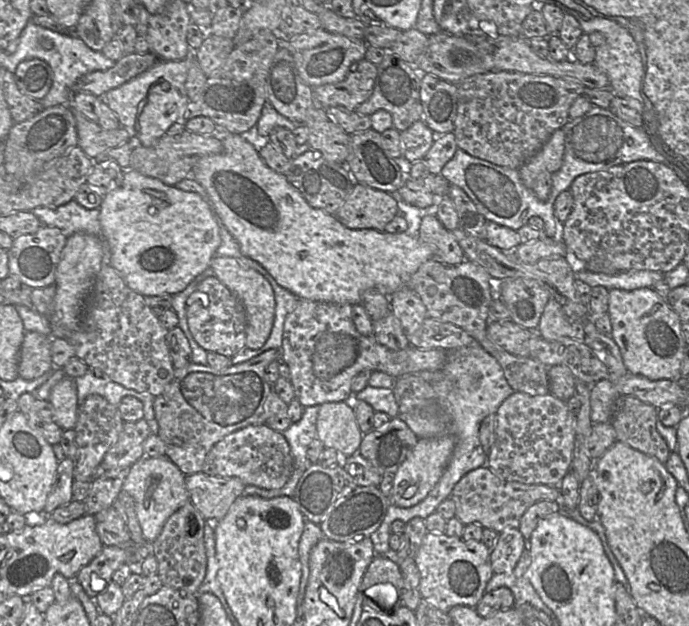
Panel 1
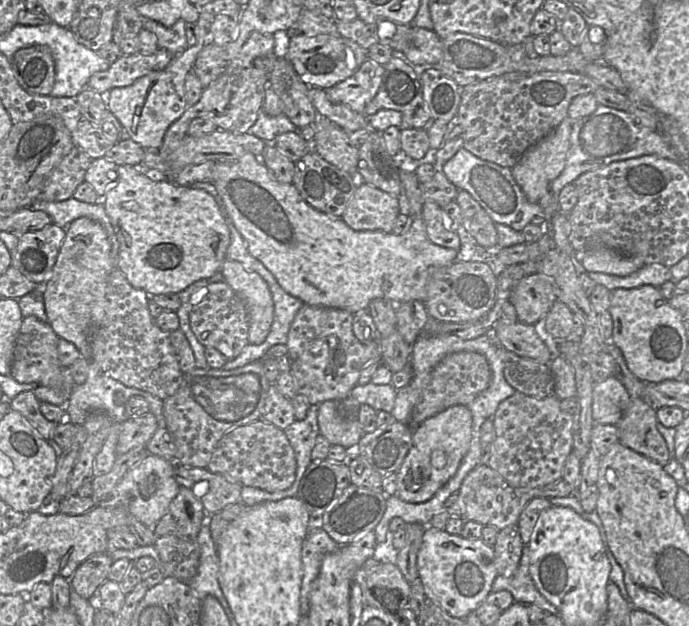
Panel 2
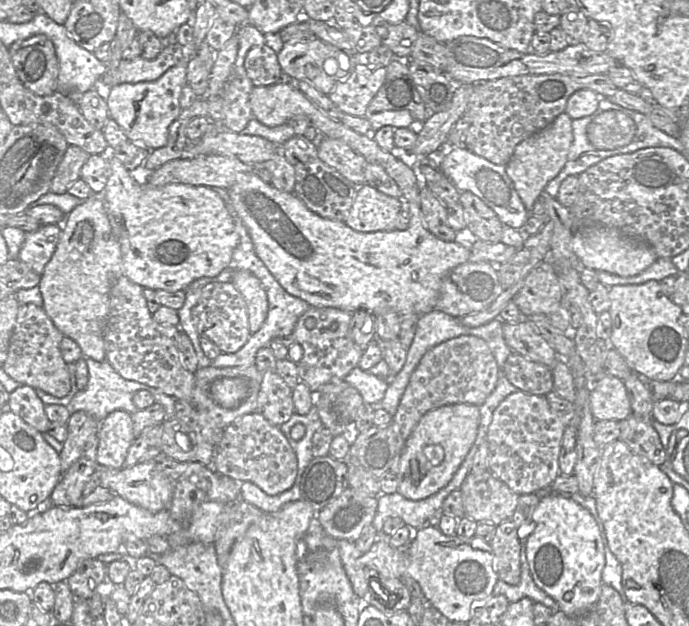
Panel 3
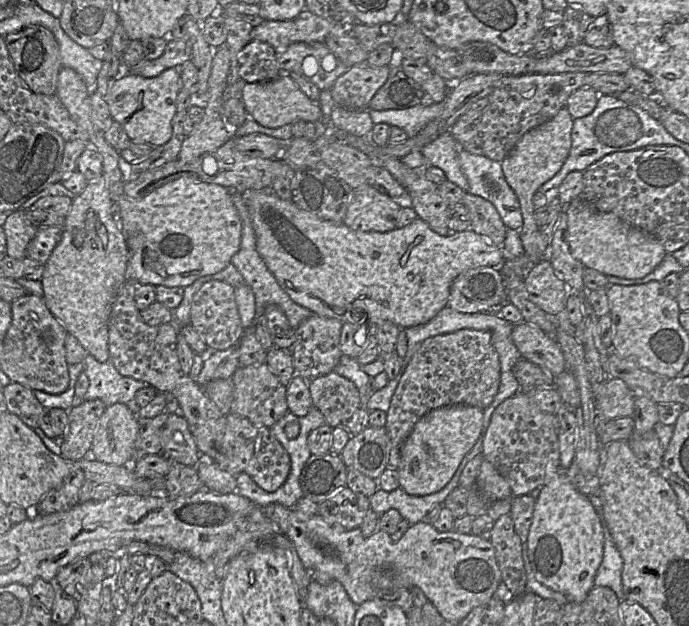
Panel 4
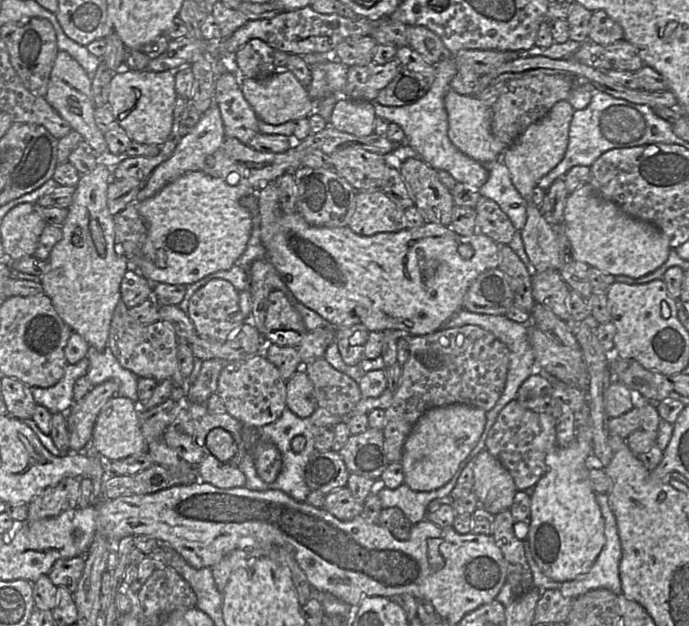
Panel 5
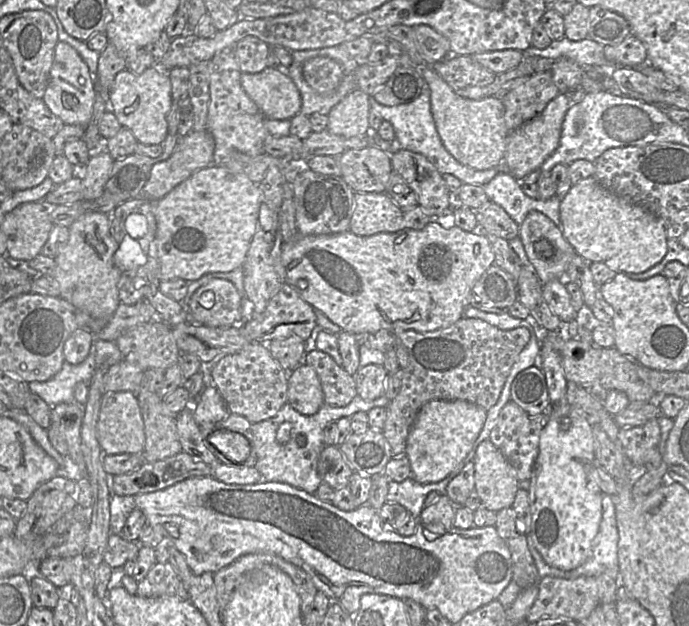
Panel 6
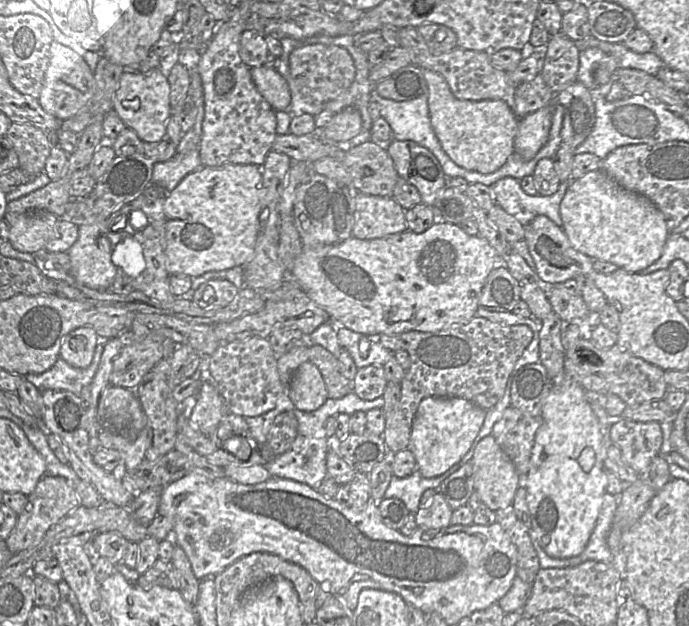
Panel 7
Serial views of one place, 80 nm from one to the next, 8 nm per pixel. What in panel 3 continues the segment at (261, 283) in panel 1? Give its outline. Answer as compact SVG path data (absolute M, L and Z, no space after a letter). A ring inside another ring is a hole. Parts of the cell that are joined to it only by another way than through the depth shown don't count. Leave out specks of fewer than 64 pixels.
M234 269L232 284L246 302L249 331L250 334L254 334L262 327L267 318L267 294L261 281L247 270Z

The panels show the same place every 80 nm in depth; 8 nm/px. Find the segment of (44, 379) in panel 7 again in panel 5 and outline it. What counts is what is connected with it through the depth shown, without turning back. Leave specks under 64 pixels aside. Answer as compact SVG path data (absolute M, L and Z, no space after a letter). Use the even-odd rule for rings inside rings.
M85 356L76 364L68 364L62 379L49 388L30 387L36 404L46 407L52 414L66 413L74 404L73 389L78 378L87 375L89 359Z

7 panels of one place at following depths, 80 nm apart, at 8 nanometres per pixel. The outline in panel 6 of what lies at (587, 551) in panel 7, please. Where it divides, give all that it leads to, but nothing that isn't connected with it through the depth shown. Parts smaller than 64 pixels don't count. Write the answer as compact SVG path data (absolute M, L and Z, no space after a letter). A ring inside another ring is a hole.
M603 494L602 519L598 534L593 541L591 556L585 563L573 570L564 571L548 565L535 548L530 535L526 536L528 548L533 556L540 578L553 576L575 579L580 576L607 575L613 579L619 579L619 535L614 502L609 495Z

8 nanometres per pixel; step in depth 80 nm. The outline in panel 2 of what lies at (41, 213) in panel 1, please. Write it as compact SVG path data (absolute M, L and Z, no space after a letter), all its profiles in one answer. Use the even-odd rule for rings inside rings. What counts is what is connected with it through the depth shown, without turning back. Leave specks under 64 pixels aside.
M71 197L60 202L36 200L30 208L46 212L51 217L52 223L63 228L65 231L67 231L74 220L81 217L87 217L100 223L107 233L111 244L112 259L117 268L119 241L105 211L103 202L98 201L95 204L89 204Z

